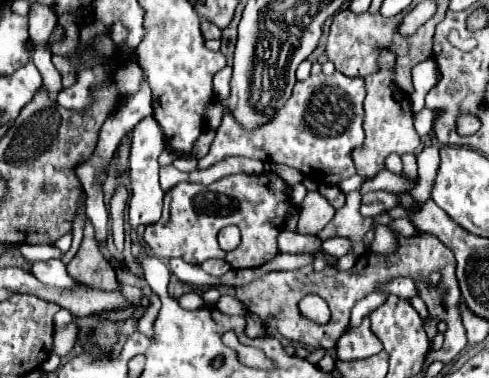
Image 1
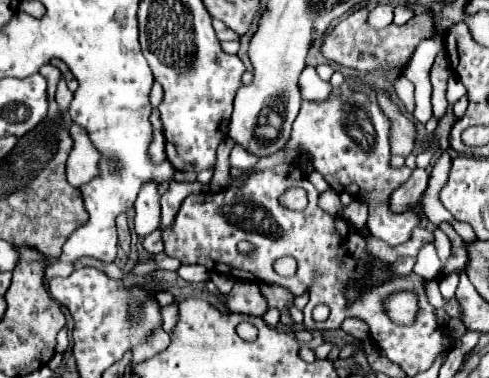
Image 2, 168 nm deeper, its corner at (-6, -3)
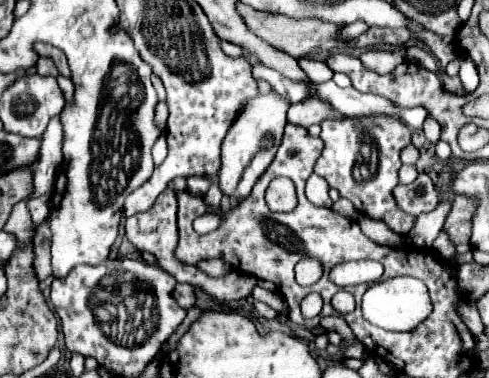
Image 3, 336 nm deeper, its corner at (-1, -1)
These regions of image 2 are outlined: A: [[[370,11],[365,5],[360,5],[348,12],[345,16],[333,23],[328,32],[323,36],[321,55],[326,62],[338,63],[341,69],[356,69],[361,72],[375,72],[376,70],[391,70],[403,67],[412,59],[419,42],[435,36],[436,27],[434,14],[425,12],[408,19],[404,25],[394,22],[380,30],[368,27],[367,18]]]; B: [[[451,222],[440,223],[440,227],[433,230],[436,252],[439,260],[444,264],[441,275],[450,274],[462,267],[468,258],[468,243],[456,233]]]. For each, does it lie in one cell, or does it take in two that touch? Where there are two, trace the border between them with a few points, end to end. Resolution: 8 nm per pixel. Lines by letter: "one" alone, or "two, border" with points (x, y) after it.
A: one
B: two, border (440, 227), (440, 230), (449, 239), (452, 251), (444, 264)

